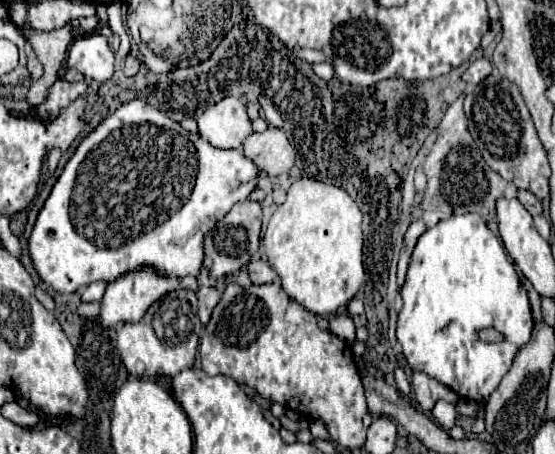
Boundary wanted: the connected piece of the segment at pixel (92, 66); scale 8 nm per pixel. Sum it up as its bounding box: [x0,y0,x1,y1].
[68,33,114,83]

